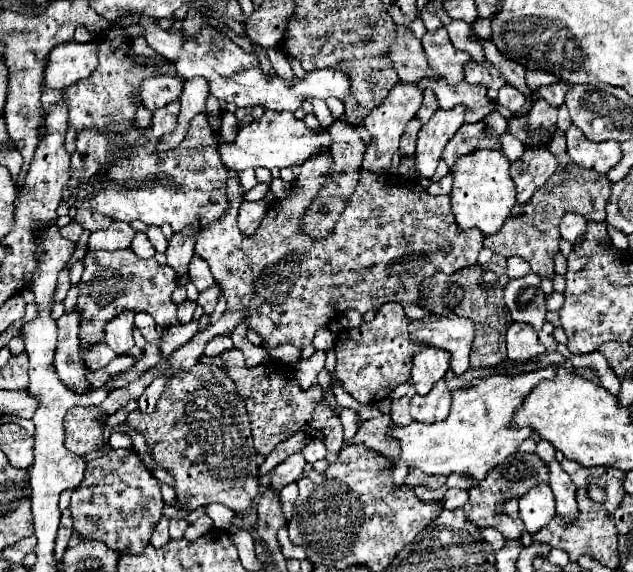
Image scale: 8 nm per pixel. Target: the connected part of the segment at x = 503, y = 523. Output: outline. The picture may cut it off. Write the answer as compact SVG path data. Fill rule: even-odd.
M514 452L510 454L504 464L492 468L484 480L474 480L476 486L468 488L468 502L464 504L464 514L468 516L468 520L472 520L476 526L486 528L492 526L496 530L500 530L500 534L506 540L518 540L524 532L524 522L520 518L512 518L508 516L504 510L496 512L496 506L504 508L506 502L510 500L520 500L530 488L538 486L538 484L550 484L550 474L548 474L548 464L538 456L538 454L522 454L522 452Z

